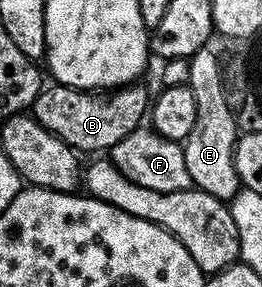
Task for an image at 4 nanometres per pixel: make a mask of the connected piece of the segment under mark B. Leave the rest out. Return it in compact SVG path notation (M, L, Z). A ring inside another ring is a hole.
M133 82L115 90L92 90L65 88L63 86L41 87L38 98L30 109L30 115L50 134L62 138L77 153L107 153L115 144L122 142L126 134L145 123L150 112L150 95L143 83Z

